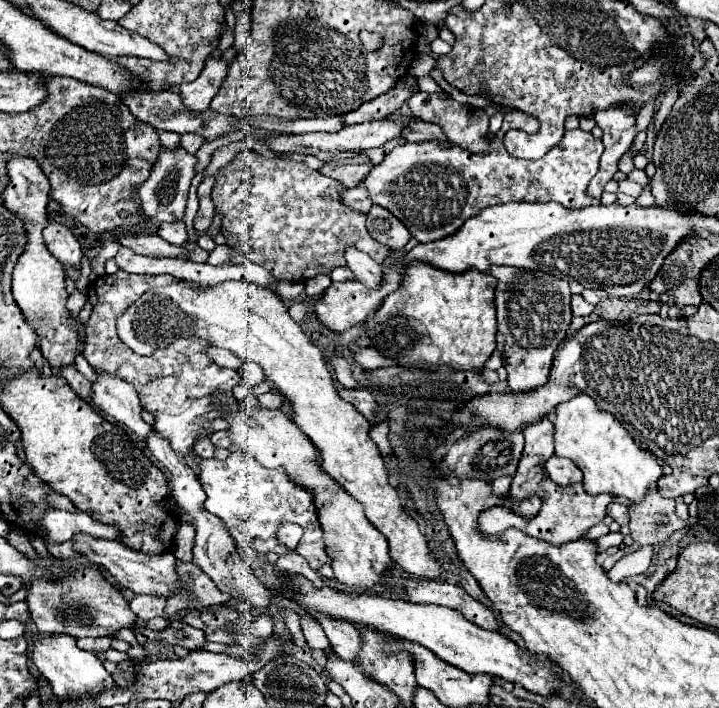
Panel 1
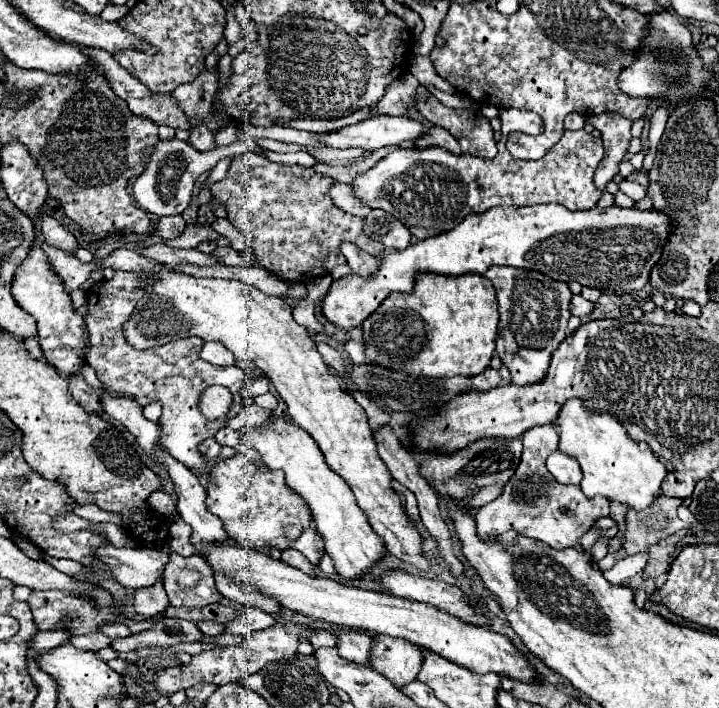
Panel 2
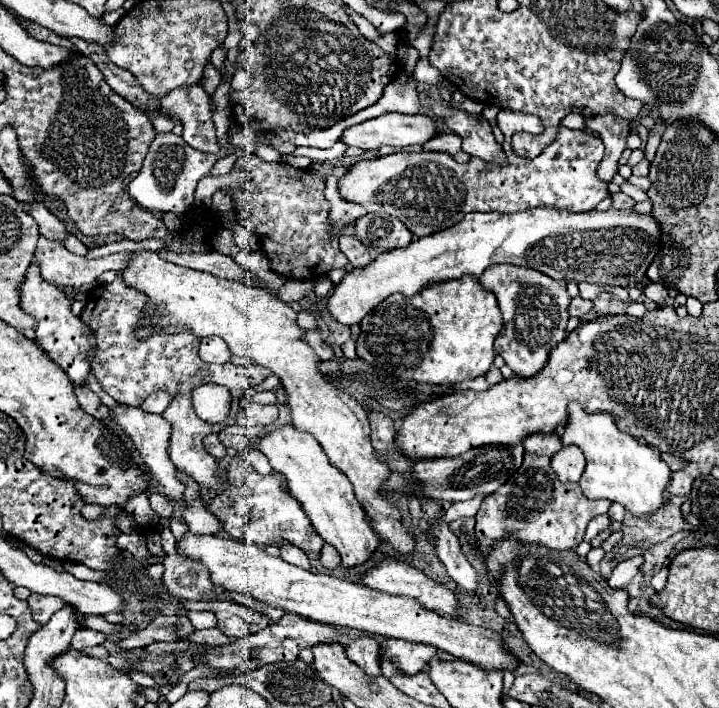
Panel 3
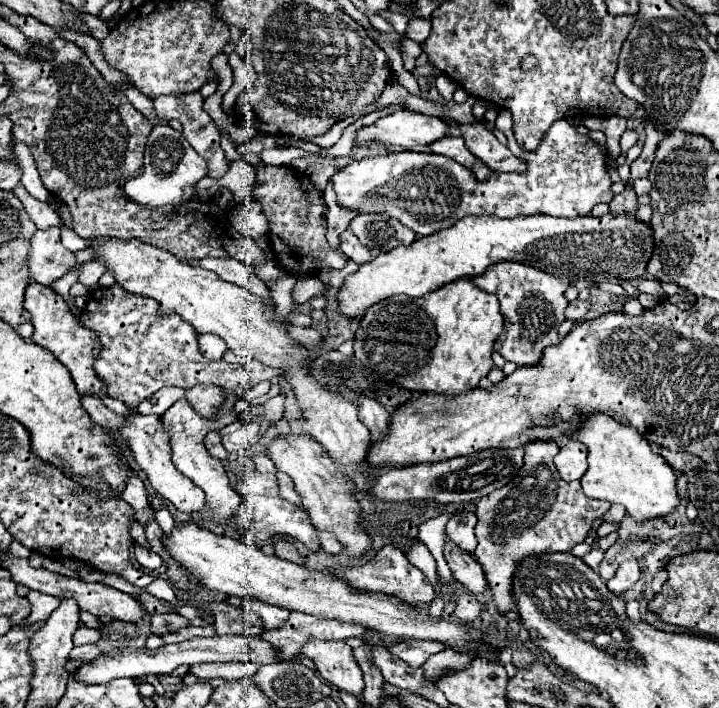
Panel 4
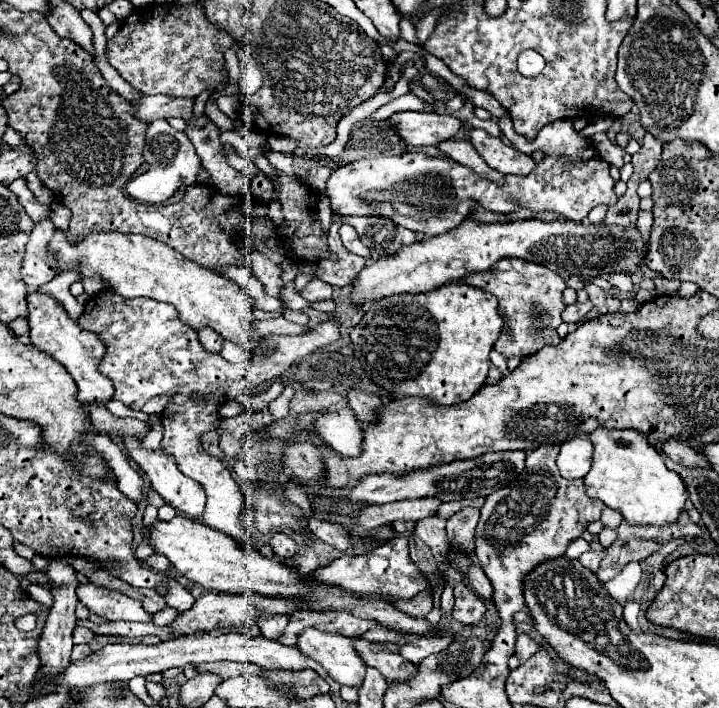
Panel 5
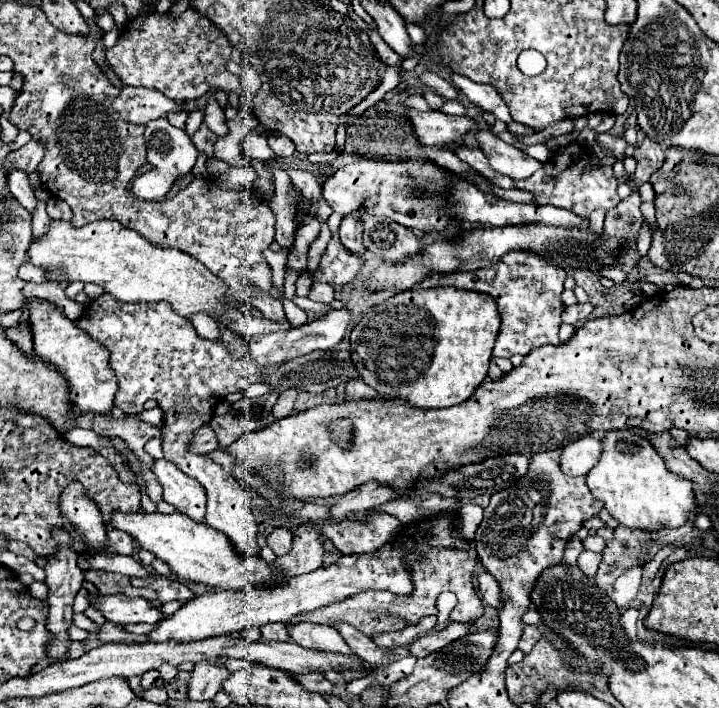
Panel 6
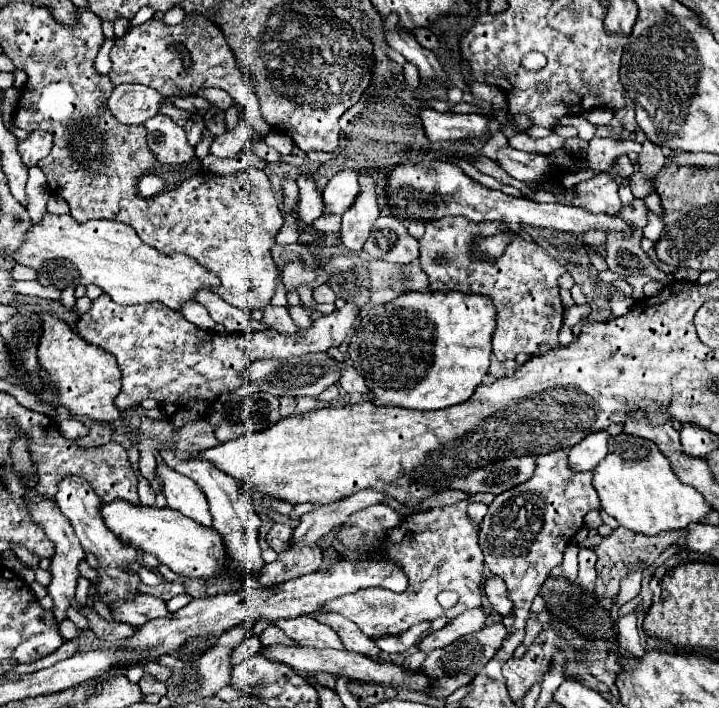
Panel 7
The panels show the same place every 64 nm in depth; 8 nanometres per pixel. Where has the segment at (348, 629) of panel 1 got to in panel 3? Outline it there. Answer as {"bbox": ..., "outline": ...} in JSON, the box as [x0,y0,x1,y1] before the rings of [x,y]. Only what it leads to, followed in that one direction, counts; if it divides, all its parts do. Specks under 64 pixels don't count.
{"bbox":[346,638,382,678],"outline":[[[356,638],[356,640],[350,640],[350,644],[346,646],[346,656],[358,664],[364,674],[368,678],[376,678],[382,674],[380,670],[380,646],[372,640],[372,638]]]}

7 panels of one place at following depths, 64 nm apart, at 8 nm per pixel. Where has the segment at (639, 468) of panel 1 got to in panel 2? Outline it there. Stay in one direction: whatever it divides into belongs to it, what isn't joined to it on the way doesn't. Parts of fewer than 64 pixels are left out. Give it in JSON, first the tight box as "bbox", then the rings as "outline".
{"bbox":[560,400,668,510],"outline":[[[568,400],[564,404],[564,410],[560,410],[560,450],[562,452],[570,452],[578,458],[580,462],[580,468],[582,468],[582,474],[584,474],[584,480],[582,480],[582,492],[588,496],[588,498],[594,498],[594,496],[604,496],[608,500],[616,500],[616,502],[622,502],[626,504],[628,508],[634,508],[634,510],[646,510],[654,504],[654,500],[660,496],[660,486],[668,474],[666,470],[666,464],[658,460],[658,456],[646,448],[646,452],[640,450],[640,444],[634,442],[626,430],[620,426],[620,422],[610,416],[610,414],[598,414],[598,412],[592,412],[592,410],[586,410],[584,408],[584,402],[582,400]]]}

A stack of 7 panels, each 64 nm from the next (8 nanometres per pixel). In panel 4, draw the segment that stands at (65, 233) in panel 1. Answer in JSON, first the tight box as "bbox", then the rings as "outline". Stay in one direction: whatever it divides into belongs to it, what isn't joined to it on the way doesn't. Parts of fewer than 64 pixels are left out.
{"bbox":[12,184,62,230],"outline":[[[18,184],[12,192],[14,192],[14,194],[18,196],[18,200],[24,204],[24,210],[28,212],[30,220],[32,220],[40,230],[44,230],[44,228],[48,228],[48,226],[60,226],[60,224],[62,224],[60,216],[58,216],[46,202],[38,202],[36,198],[32,198],[22,184]]]}

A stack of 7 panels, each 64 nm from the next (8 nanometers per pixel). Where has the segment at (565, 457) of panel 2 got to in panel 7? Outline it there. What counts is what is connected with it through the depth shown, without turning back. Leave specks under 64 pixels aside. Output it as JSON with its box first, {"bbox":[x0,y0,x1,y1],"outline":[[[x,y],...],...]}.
{"bbox":[568,430,610,472],"outline":[[[606,430],[588,434],[582,442],[572,446],[572,450],[568,454],[570,466],[576,472],[594,470],[598,466],[598,462],[604,460],[604,456],[608,454],[608,440],[610,440],[610,434]]]}

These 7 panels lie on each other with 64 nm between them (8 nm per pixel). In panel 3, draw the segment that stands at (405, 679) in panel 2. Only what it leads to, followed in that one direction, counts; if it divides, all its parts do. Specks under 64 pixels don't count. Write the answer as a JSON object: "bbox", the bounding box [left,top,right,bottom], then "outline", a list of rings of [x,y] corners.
{"bbox":[380,640,438,674],"outline":[[[386,640],[380,646],[380,656],[396,662],[396,666],[408,674],[416,674],[426,668],[428,660],[438,652],[436,646],[420,644],[420,642],[408,642],[408,640]]]}

